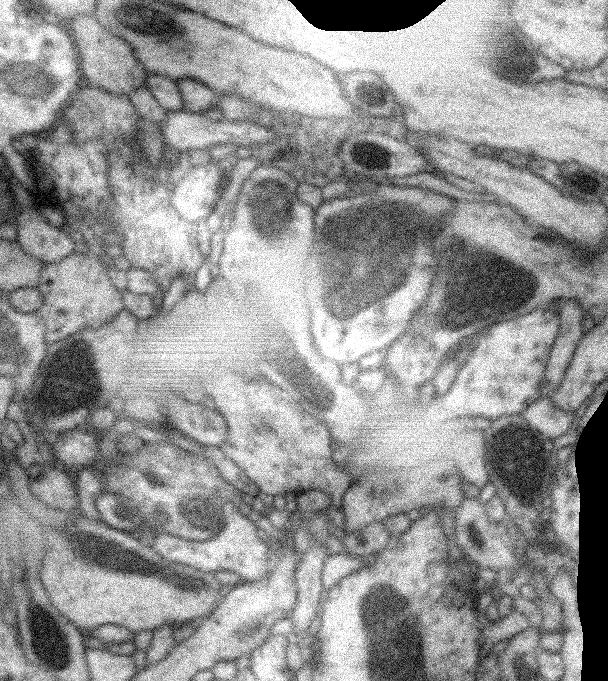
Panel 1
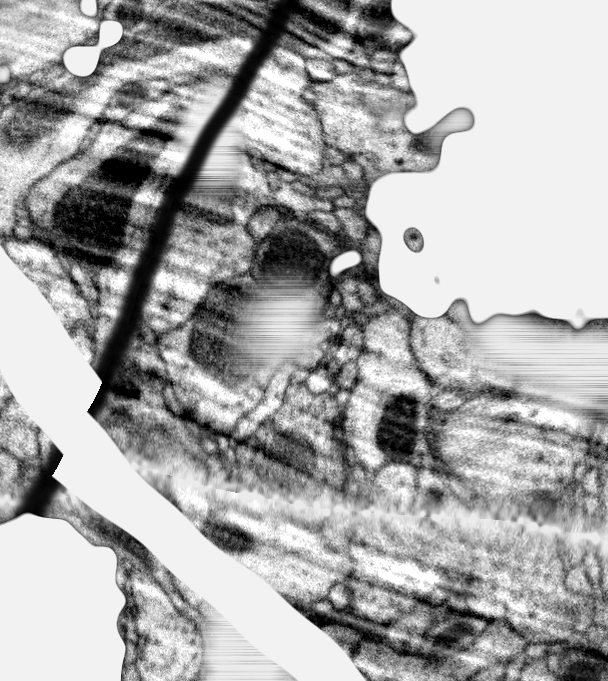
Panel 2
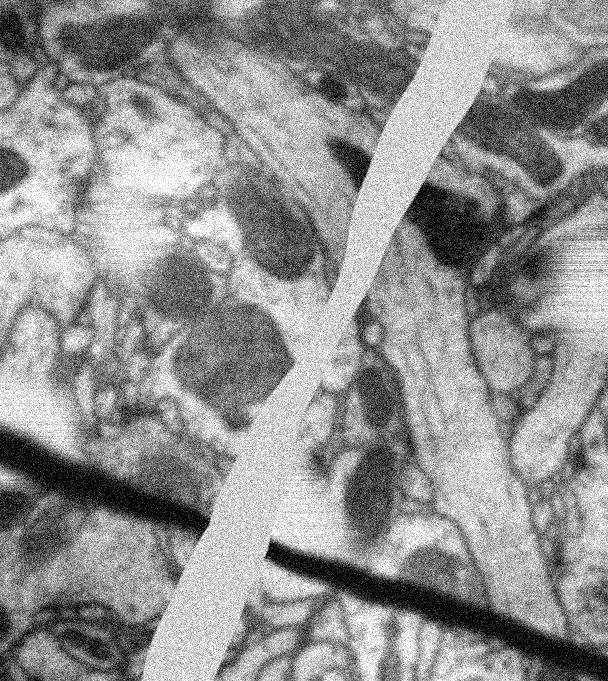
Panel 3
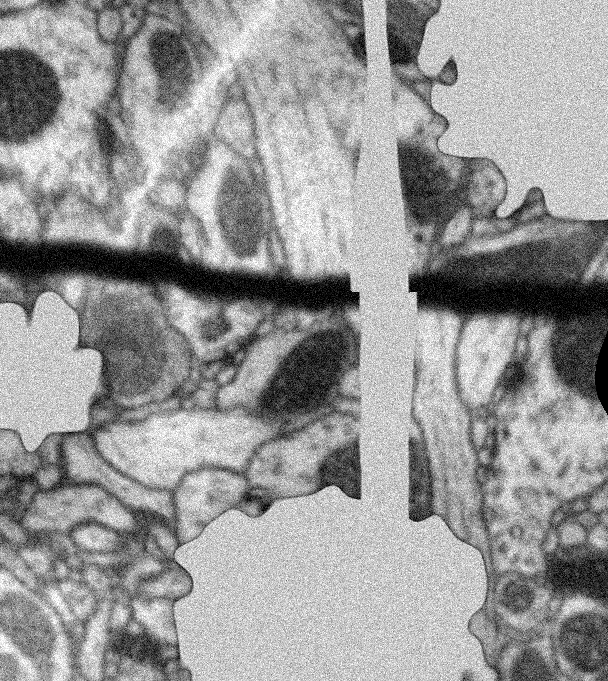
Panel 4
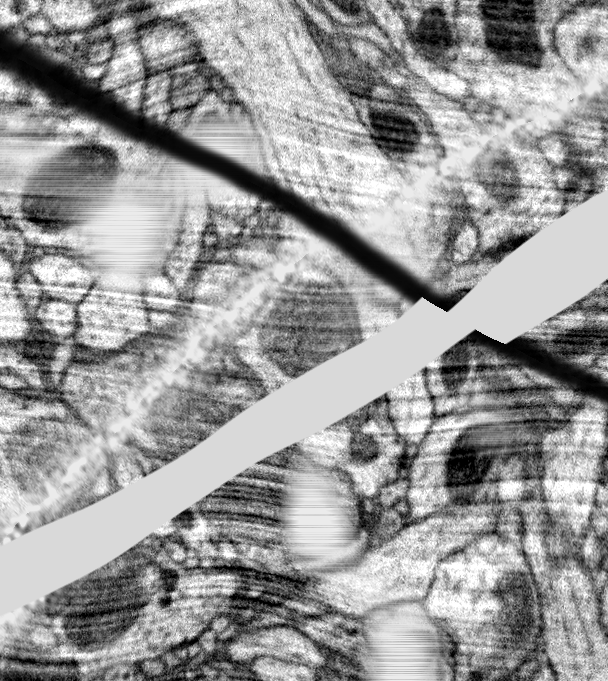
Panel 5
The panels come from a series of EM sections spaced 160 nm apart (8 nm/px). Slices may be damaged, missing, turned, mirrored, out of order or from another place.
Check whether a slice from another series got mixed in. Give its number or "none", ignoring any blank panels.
none

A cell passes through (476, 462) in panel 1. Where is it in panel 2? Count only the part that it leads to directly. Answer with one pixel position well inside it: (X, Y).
(14, 435)

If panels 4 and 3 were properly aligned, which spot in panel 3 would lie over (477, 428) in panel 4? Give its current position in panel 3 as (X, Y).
(533, 527)

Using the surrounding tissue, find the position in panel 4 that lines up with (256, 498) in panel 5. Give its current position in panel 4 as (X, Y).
(120, 351)

